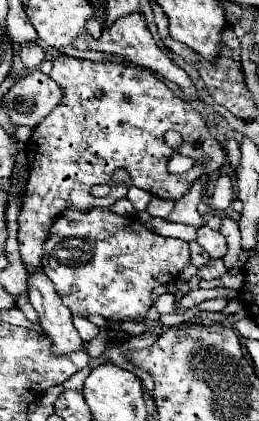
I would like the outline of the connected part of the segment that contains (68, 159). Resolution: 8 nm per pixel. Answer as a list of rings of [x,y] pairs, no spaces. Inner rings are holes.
[[[59,55],[53,59],[51,79],[61,87],[63,99],[61,103],[35,127],[31,139],[27,141],[27,165],[29,165],[29,181],[25,199],[19,213],[19,251],[27,275],[33,277],[39,273],[43,263],[43,243],[49,235],[53,221],[67,209],[75,207],[79,211],[87,211],[91,207],[111,207],[115,201],[123,199],[129,191],[125,183],[111,183],[115,171],[125,169],[129,173],[131,183],[139,189],[145,189],[161,199],[179,199],[191,183],[203,173],[217,173],[225,163],[225,147],[217,139],[209,135],[209,129],[203,117],[193,109],[189,101],[177,97],[163,81],[159,81],[151,71],[141,67],[125,67],[119,63],[95,63],[87,59],[77,59],[69,55]],[[167,131],[177,131],[183,137],[183,147],[179,147],[181,155],[195,159],[195,165],[181,173],[173,175],[167,171],[167,161],[173,149],[165,143],[163,135]],[[111,183],[111,193],[107,197],[93,197],[91,187]]]

